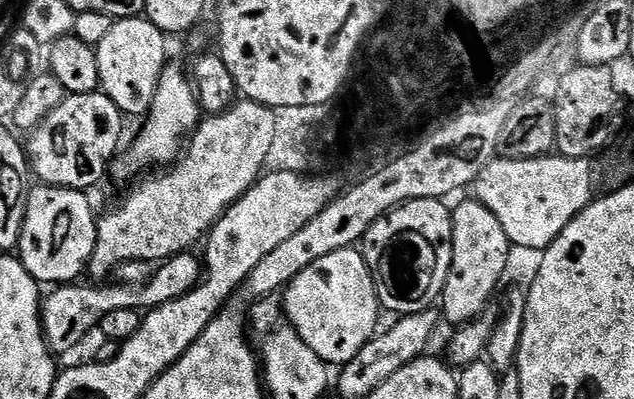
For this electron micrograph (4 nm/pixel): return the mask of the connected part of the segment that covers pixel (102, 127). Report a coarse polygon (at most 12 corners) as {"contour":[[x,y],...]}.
{"contour":[[66,95],[28,133],[32,175],[89,190],[118,155],[123,114]]}

